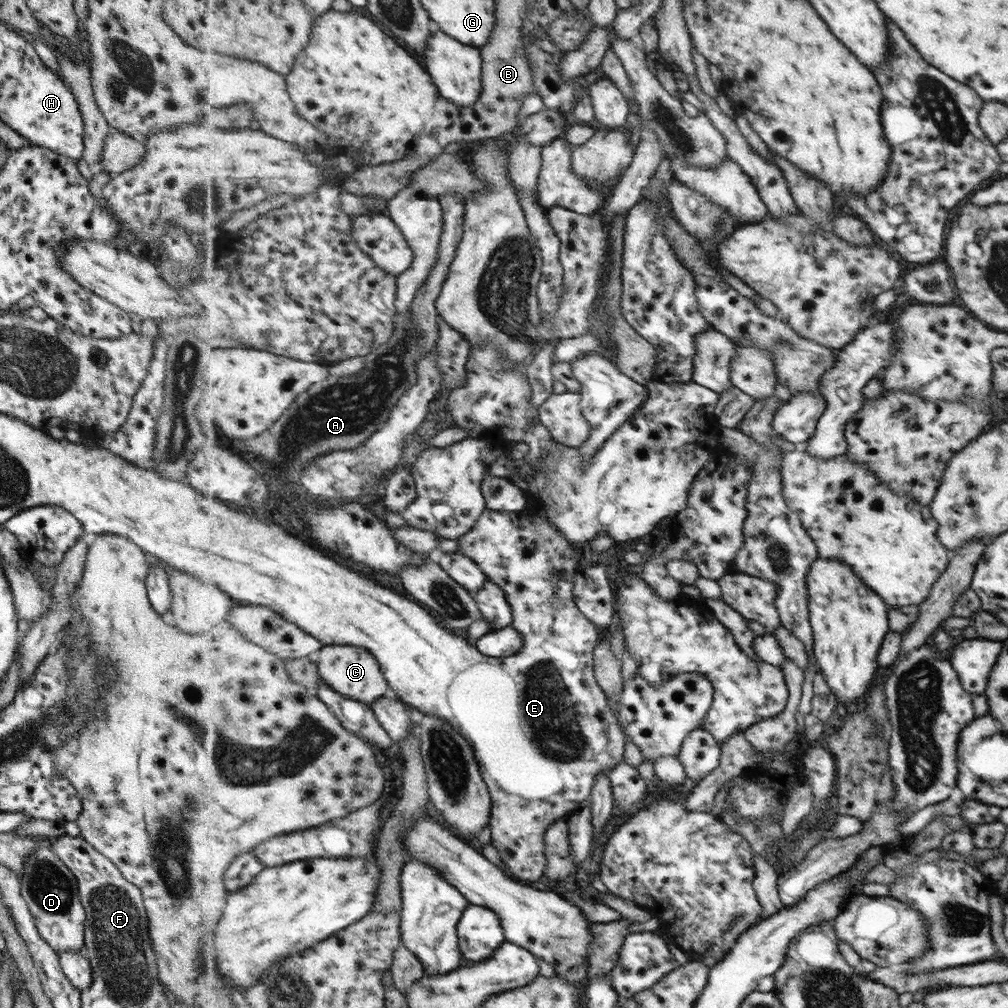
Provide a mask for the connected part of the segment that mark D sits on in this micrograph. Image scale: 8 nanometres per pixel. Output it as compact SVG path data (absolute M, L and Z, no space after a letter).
M40 846L25 860L20 878L20 895L27 905L37 934L57 953L84 951L85 913L78 897L78 884L69 869L51 849Z

